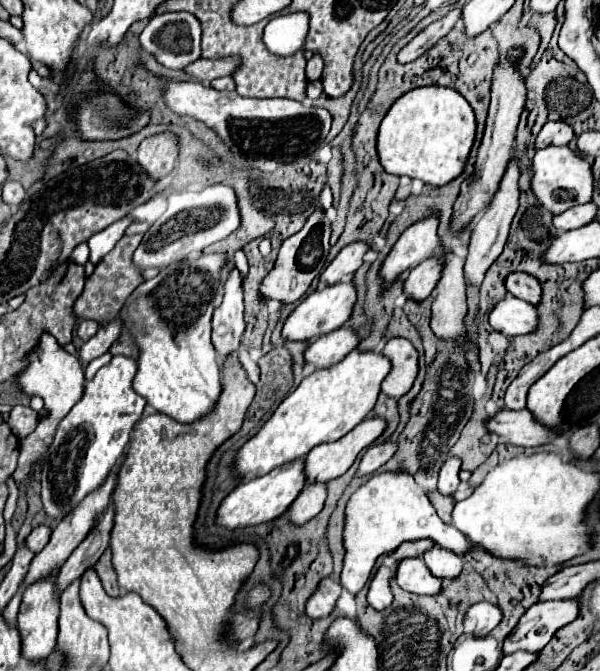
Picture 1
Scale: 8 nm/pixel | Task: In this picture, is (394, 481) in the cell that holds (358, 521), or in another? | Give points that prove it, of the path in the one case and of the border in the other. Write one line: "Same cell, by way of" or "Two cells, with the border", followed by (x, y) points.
Same cell, by way of (376, 502)

